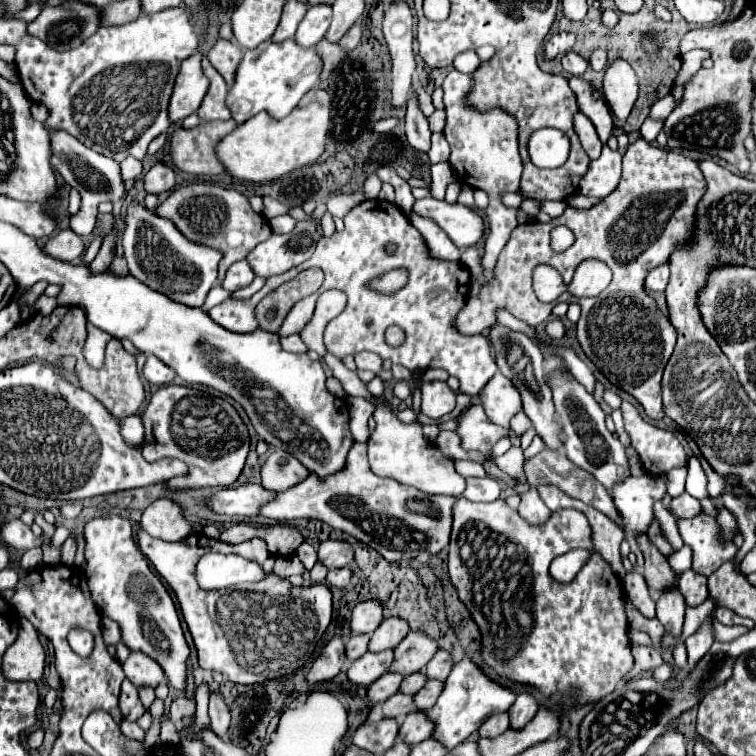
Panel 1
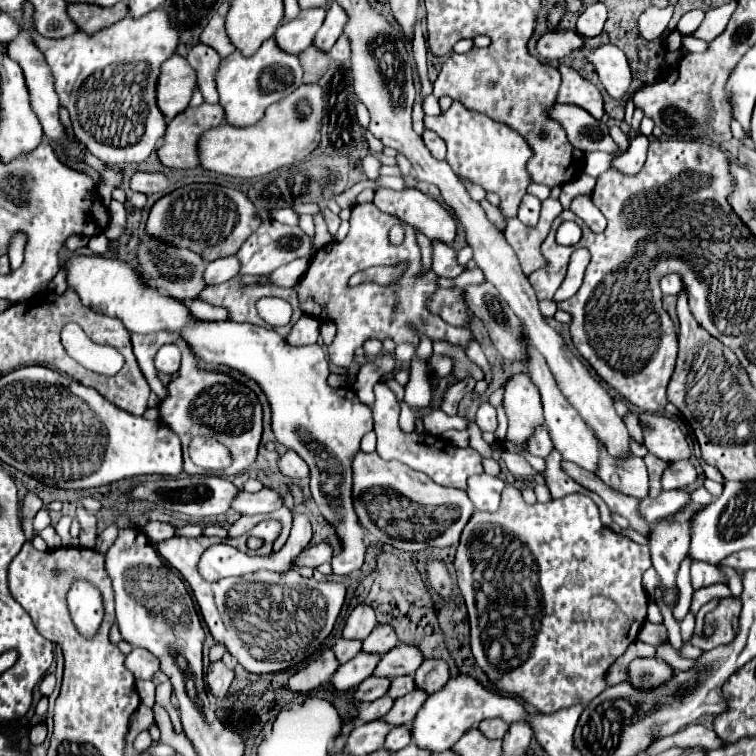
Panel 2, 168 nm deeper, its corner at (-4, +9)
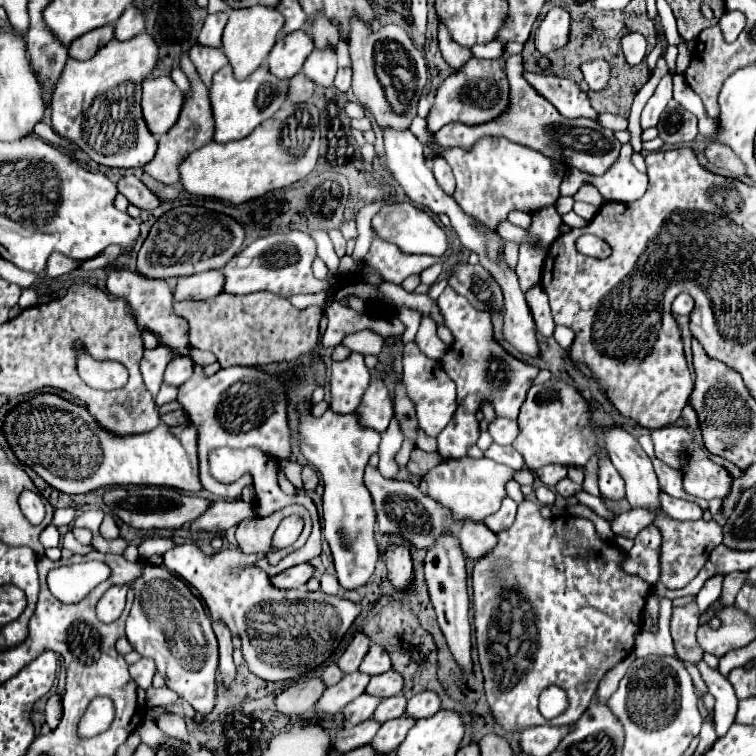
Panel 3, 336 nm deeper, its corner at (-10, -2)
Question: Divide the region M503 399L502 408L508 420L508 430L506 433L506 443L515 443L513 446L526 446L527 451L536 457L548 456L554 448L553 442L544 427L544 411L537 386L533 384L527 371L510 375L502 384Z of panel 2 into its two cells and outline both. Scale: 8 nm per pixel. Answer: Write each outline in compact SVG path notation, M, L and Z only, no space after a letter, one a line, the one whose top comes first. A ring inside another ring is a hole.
M527 371L510 375L502 384L502 408L508 420L506 443L526 446L538 425L544 425L544 411L537 386Z
M538 425L537 428L533 430L532 436L529 436L526 448L531 455L539 458L544 458L548 456L549 452L552 452L554 445L544 425Z

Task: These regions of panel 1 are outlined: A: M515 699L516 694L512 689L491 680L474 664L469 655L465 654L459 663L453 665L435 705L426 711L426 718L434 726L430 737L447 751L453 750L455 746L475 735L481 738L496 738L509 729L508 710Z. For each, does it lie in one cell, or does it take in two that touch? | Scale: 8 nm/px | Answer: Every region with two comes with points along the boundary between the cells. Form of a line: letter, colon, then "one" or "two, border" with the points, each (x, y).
A: two, border (507, 713), (502, 712), (490, 716), (478, 728), (476, 735)

